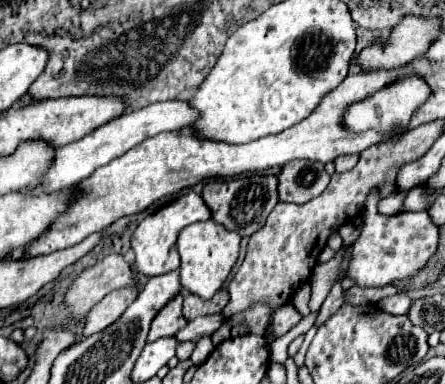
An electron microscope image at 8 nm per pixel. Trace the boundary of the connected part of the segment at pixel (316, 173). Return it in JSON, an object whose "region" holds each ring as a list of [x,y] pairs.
{"region":[[[293,160],[287,162],[279,174],[279,200],[291,204],[305,204],[317,198],[329,184],[329,174],[323,162]]]}

